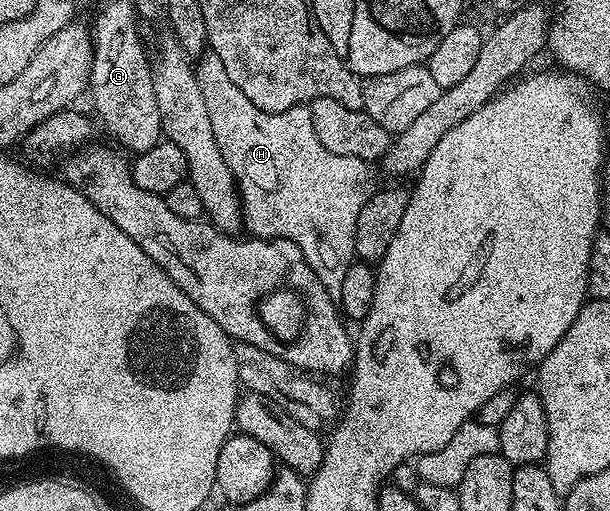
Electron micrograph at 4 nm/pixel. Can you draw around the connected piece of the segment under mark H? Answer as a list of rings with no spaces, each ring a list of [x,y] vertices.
[[[212,53],[203,54],[197,60],[196,70],[200,93],[204,93],[204,102],[208,105],[208,121],[212,121],[216,145],[238,181],[242,214],[248,231],[250,227],[249,234],[271,241],[291,239],[302,254],[299,256],[314,270],[316,277],[320,277],[320,285],[324,285],[330,295],[337,296],[340,285],[344,285],[344,273],[348,273],[350,264],[356,259],[356,217],[360,217],[360,209],[376,190],[374,179],[366,168],[369,167],[367,160],[344,157],[324,149],[324,145],[320,145],[320,137],[316,137],[316,129],[312,129],[309,106],[299,105],[269,115],[252,105],[252,101],[232,85],[220,57]]]

